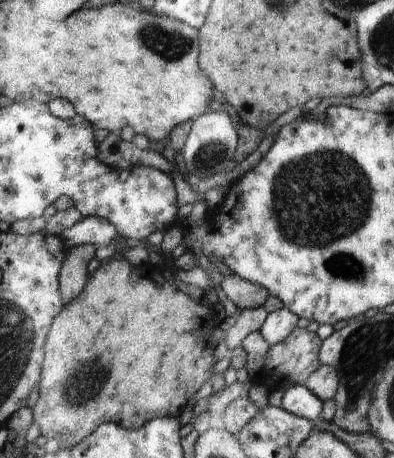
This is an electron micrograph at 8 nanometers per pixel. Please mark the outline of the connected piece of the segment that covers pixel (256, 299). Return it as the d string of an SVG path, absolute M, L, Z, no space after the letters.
M236 274L224 276L221 287L228 299L243 310L262 307L270 295L264 286L249 282Z

